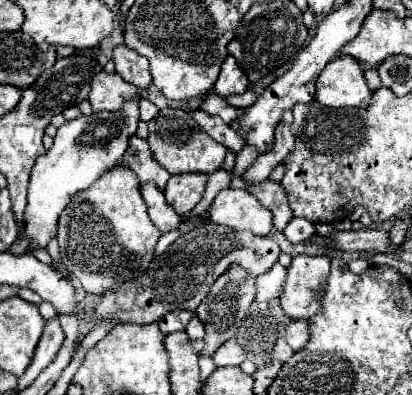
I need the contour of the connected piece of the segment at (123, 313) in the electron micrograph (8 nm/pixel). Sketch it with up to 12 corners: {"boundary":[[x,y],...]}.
{"boundary":[[206,224],[154,256],[154,278],[104,294],[100,320],[196,310],[232,262],[258,276],[270,236]]}

